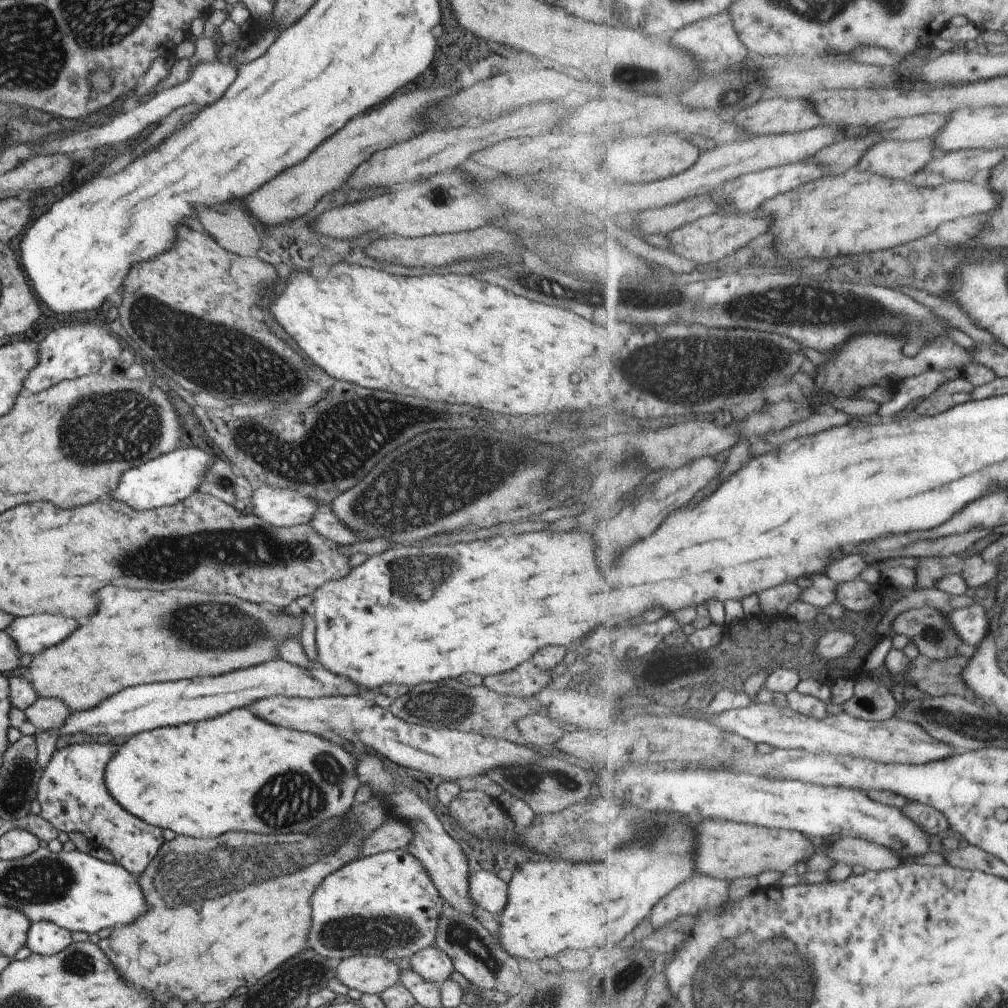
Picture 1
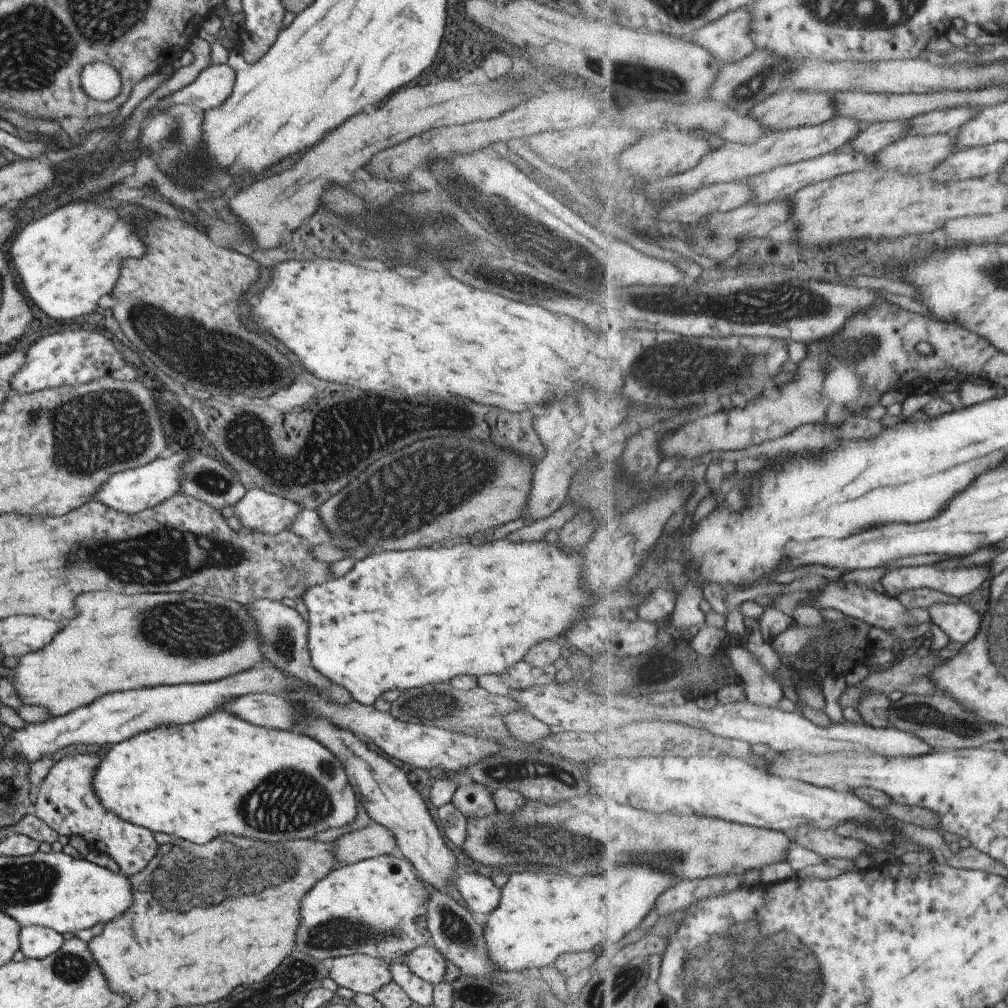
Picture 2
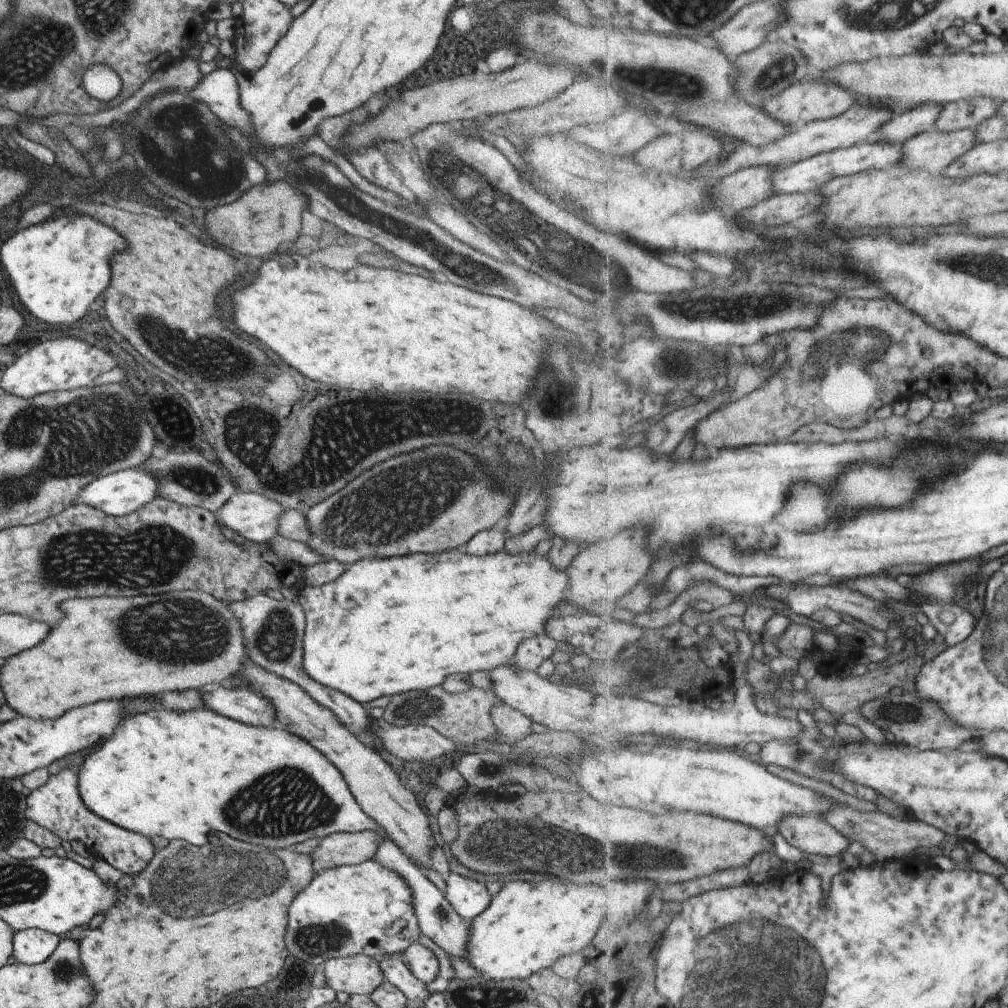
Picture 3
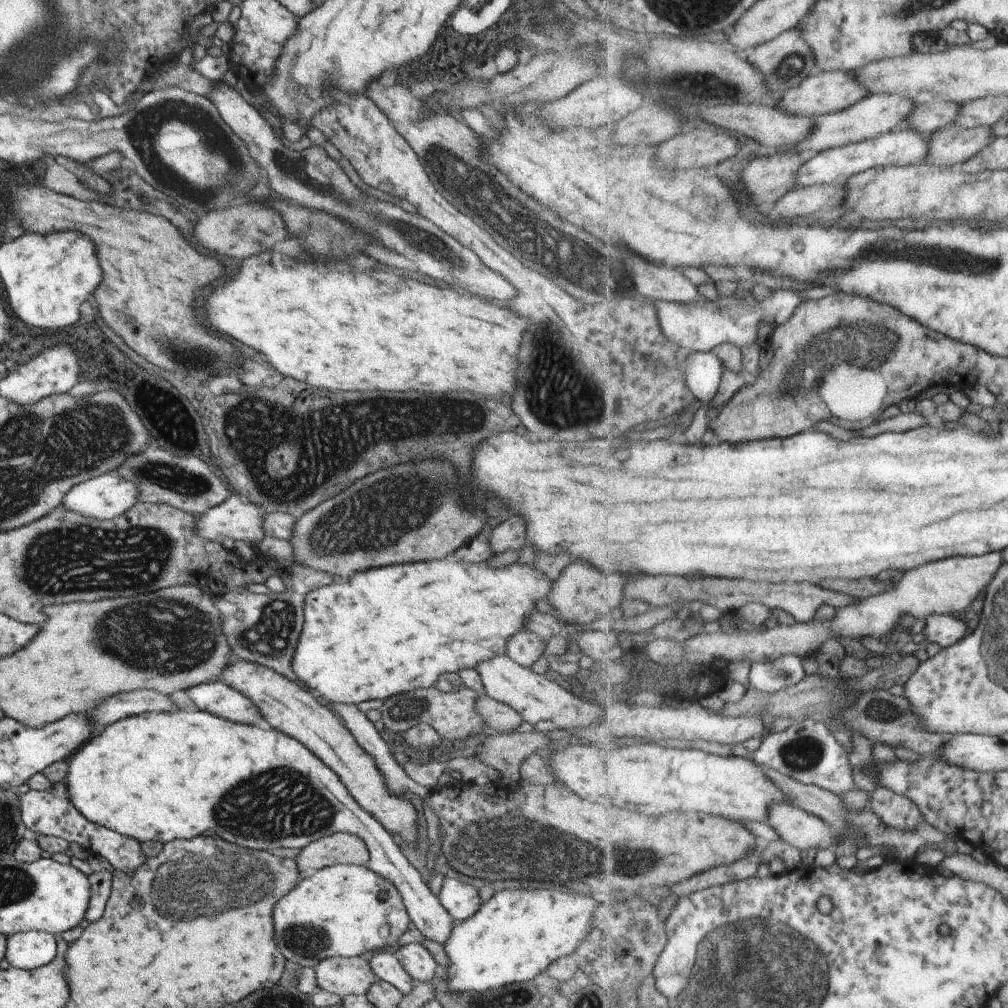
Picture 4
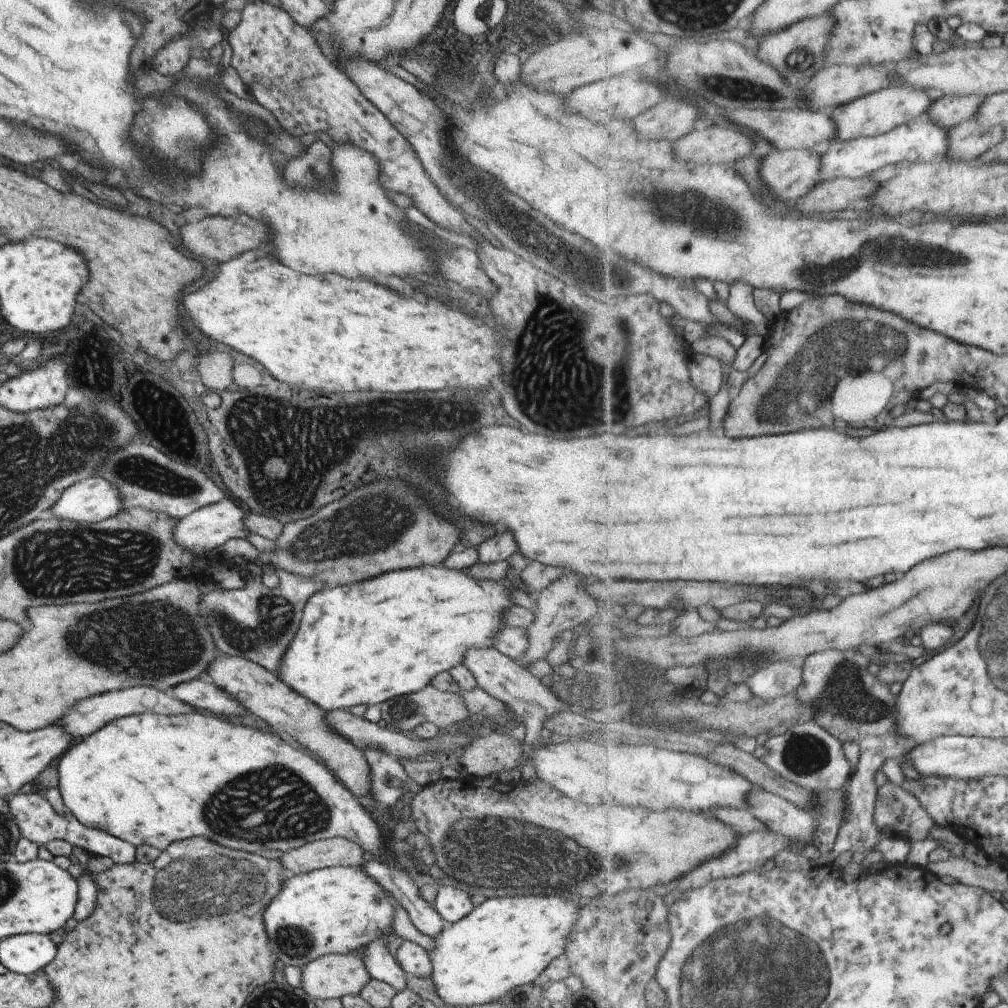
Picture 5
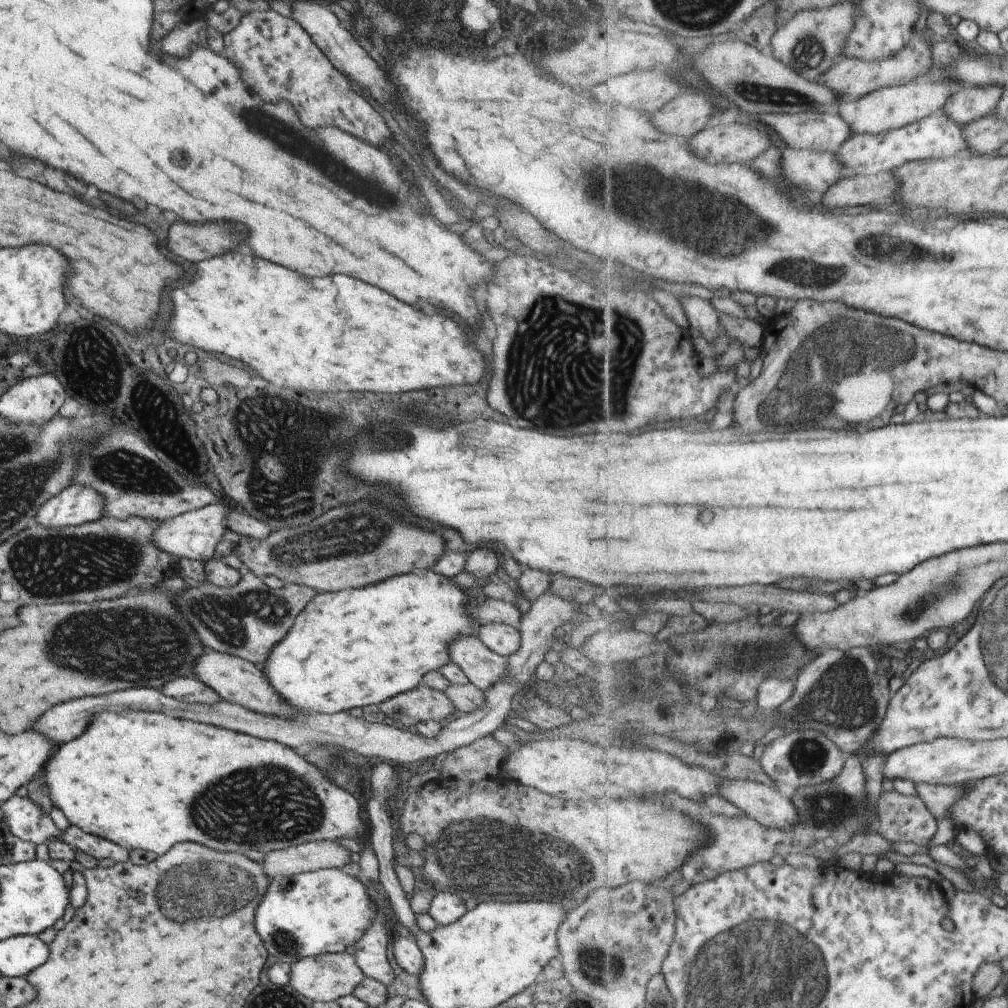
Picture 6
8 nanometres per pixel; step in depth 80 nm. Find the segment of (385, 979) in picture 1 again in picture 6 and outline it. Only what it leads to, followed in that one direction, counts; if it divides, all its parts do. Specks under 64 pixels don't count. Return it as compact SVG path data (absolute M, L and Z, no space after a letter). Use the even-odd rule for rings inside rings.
M351 951L325 953L307 957L290 964L289 986L305 998L315 1001L335 1001L339 997L351 995L353 989L362 982L364 974L355 962Z

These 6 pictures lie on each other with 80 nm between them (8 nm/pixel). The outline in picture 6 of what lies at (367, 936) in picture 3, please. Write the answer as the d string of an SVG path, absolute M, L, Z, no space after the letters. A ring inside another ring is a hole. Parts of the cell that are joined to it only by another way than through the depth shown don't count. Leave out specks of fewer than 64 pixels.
M340 868L275 877L269 882L254 912L255 928L263 944L267 946L266 951L275 954L275 944L277 944L277 960L287 962L289 965L302 958L349 951L370 927L375 916L376 904L370 897L367 887L357 877L346 874Z

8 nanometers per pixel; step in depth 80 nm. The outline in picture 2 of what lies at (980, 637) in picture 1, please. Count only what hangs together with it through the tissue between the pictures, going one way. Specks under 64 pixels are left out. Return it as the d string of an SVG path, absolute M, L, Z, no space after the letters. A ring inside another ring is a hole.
M966 601L935 605L929 610L933 622L947 632L950 640L960 642L963 646L980 633L982 615Z

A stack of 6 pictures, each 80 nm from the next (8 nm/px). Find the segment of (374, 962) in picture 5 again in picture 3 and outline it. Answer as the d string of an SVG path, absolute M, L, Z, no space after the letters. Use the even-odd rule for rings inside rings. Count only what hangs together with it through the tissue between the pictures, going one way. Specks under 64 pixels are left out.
M397 956L378 958L378 965L385 980L396 986L403 994L403 999L423 1003L430 992L419 979L416 979Z

